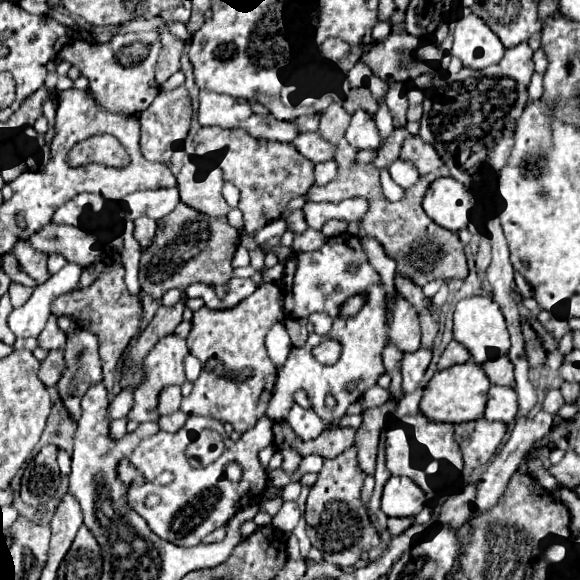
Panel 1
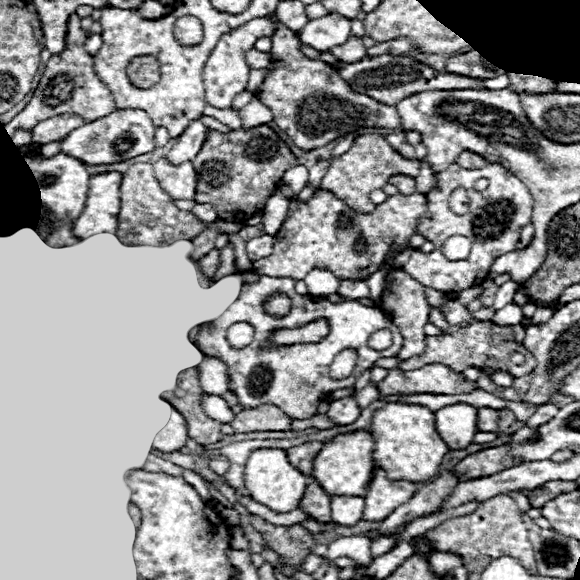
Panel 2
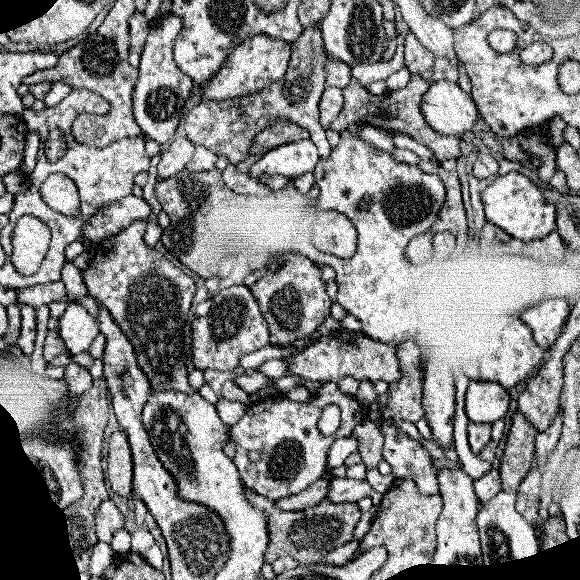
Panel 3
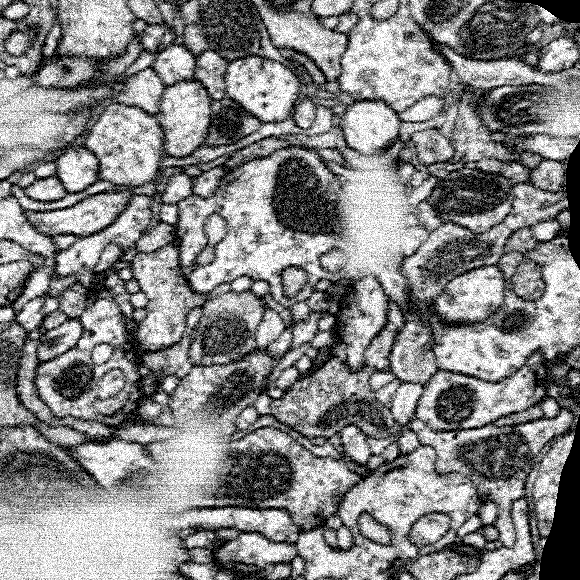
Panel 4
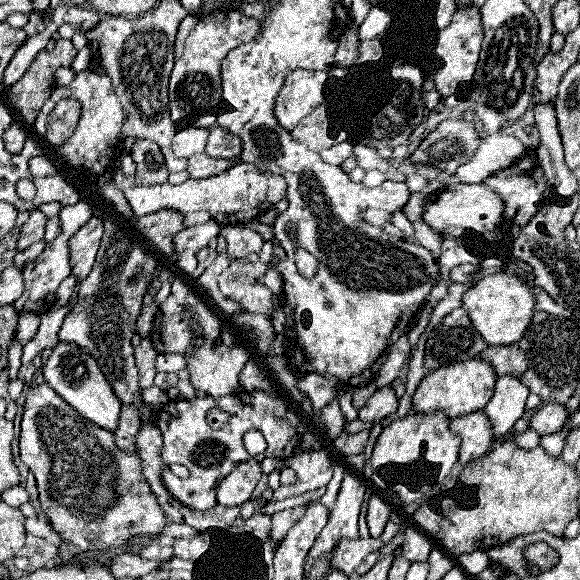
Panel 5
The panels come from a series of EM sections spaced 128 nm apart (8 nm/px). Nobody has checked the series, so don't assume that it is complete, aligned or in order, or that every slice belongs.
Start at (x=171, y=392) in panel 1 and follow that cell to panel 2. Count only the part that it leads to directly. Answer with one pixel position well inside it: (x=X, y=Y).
(x=407, y=185)

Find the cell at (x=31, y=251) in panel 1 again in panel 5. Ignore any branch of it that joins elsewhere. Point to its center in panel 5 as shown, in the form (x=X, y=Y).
(x=110, y=296)

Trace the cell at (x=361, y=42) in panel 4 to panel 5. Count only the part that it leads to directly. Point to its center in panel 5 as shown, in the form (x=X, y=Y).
(x=522, y=186)

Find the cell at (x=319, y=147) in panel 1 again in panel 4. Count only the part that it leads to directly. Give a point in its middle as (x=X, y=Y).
(x=424, y=213)

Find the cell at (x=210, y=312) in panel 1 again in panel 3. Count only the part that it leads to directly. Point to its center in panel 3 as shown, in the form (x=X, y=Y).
(x=292, y=296)

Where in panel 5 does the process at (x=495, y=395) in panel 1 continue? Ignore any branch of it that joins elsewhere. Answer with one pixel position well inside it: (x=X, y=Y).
(x=506, y=405)

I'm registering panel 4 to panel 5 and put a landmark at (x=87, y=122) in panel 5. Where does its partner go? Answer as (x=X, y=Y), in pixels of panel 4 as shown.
(x=423, y=504)

